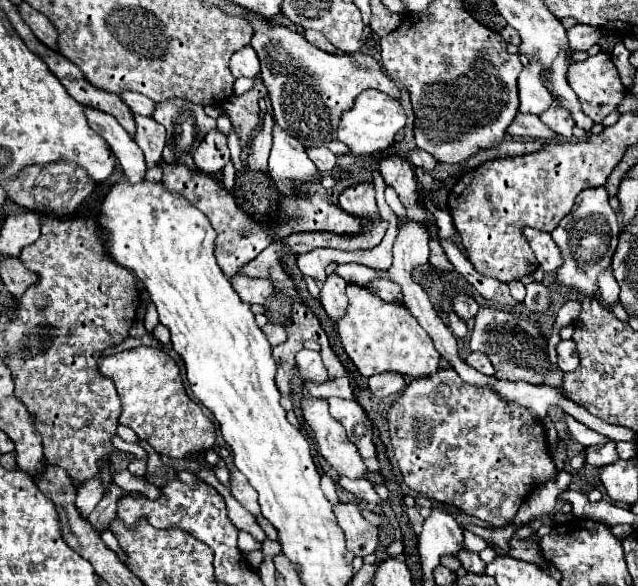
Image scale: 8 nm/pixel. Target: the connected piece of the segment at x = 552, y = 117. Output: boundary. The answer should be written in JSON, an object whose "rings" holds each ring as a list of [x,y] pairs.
{"rings":[[[553,105],[553,107],[549,107],[547,111],[543,111],[543,113],[539,115],[539,119],[541,119],[553,133],[557,133],[557,135],[561,135],[561,137],[567,137],[567,139],[573,137],[573,127],[575,127],[575,123],[573,123],[573,117],[571,117],[563,107]]]}

